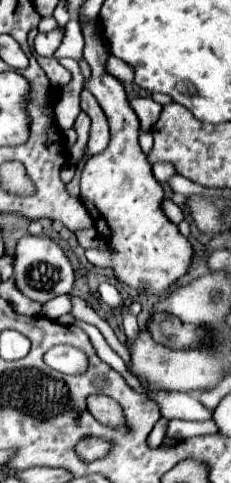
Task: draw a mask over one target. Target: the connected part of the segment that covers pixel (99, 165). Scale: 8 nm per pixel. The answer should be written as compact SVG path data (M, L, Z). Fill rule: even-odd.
M97 19L85 21L81 25L85 37L83 57L91 67L91 77L83 81L87 89L101 105L107 115L111 141L107 149L91 157L81 171L81 201L93 217L95 229L107 241L109 251L87 251L87 259L111 259L115 275L135 289L143 289L149 295L161 295L175 283L181 275L187 273L193 249L191 243L179 233L161 211L163 187L151 173L151 163L139 147L139 119L131 109L123 83L109 75L105 65L111 57L109 41L103 37Z

